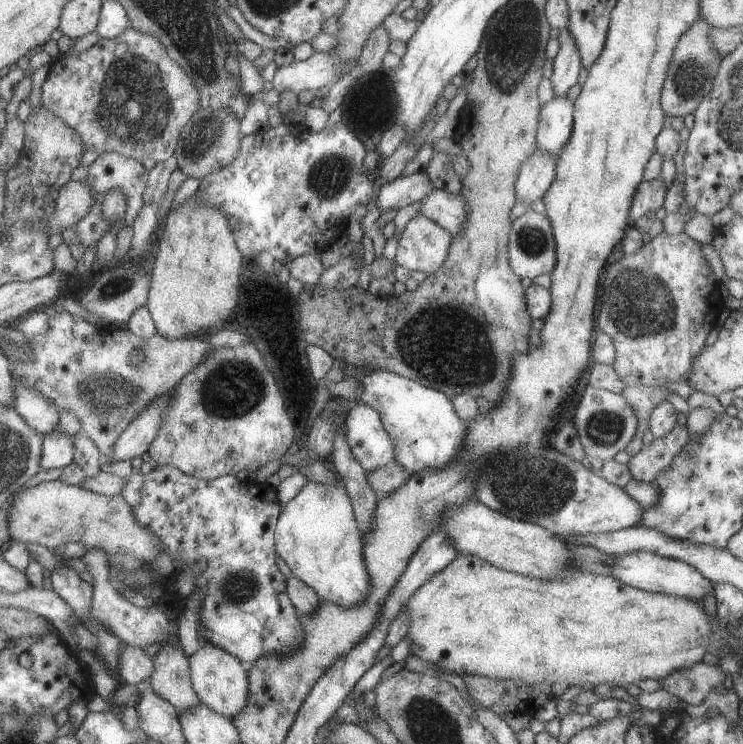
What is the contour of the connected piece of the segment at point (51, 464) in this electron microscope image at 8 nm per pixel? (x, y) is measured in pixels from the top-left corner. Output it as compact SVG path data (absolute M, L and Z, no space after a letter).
M55 426L42 436L41 460L42 470L64 468L73 460L73 435L66 435Z

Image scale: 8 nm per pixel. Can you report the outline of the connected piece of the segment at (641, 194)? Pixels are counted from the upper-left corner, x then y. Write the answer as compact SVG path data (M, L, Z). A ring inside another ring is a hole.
M657 177L652 181L642 180L631 200L629 223L632 224L636 218L645 215L646 212L656 211L662 206L665 195L666 189L661 178Z

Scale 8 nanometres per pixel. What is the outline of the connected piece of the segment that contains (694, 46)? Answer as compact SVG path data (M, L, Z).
M699 16L690 28L681 34L675 44L660 90L660 105L668 120L674 116L683 117L685 114L693 114L701 98L705 98L705 94L709 94L711 90L711 78L717 72L723 56L719 56L717 50L711 46L709 29L707 22Z

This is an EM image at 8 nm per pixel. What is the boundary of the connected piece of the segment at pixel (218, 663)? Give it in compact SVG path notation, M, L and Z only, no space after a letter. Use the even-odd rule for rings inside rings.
M202 642L199 648L188 658L191 686L199 697L200 703L224 717L235 716L247 704L247 671L246 665L225 650Z

